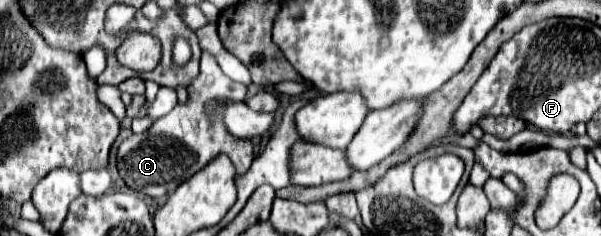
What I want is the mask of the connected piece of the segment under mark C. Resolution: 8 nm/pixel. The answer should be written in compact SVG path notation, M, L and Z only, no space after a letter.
M202 51L200 59L200 79L188 87L190 101L186 105L178 103L178 107L156 119L154 125L142 135L130 135L118 149L118 171L126 185L134 191L140 191L148 197L164 197L170 195L180 183L190 179L196 171L204 169L212 155L228 155L234 163L236 175L248 171L254 161L254 143L250 137L236 137L228 133L222 115L208 115L206 103L226 99L232 103L242 103L246 99L248 87L232 81L218 65L216 57L208 51Z

